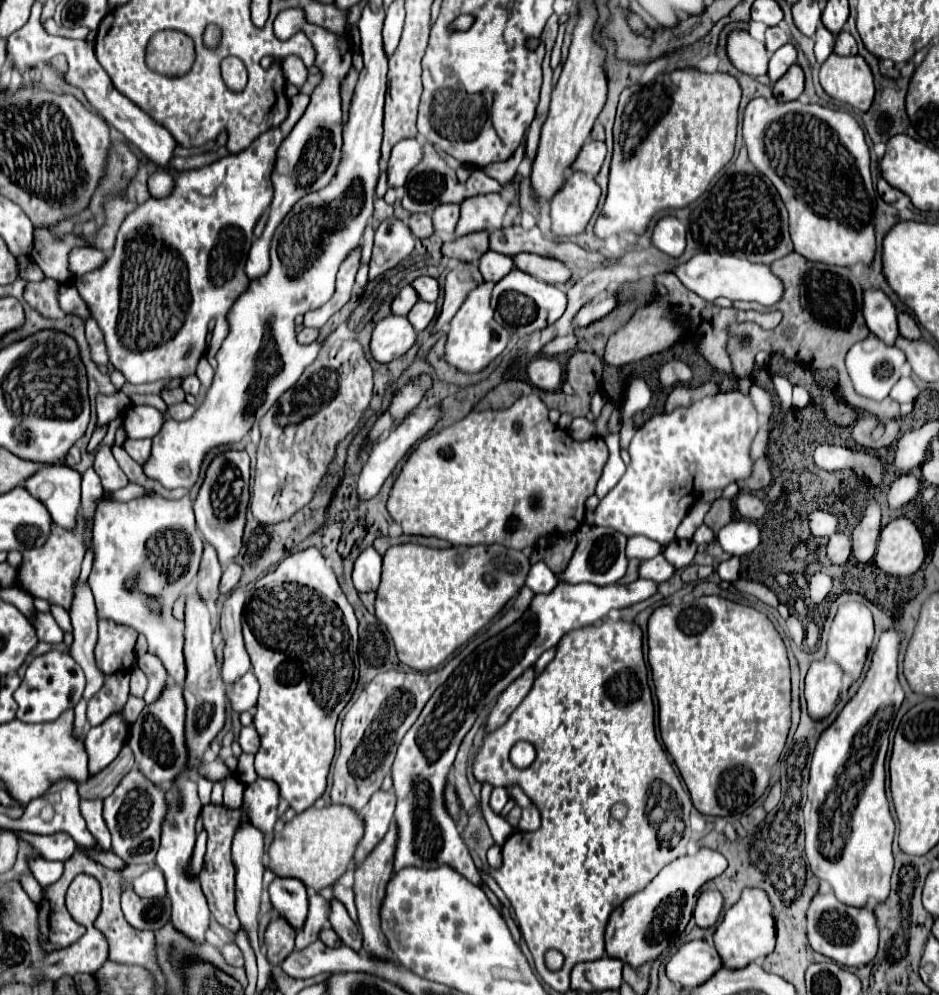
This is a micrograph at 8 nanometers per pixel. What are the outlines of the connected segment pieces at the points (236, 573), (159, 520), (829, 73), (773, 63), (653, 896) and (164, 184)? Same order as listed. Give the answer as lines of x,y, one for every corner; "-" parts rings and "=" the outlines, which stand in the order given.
230,563
230,567
224,567
220,591
226,595
238,587
238,581
242,579
242,567
238,563
=
154,495
154,497
140,497
128,503
102,499
94,515
92,547
94,547
94,565
92,565
88,583
96,601
98,619
114,619
116,623
130,625
138,633
144,633
144,637
148,639
148,651
160,657
172,681
182,685
186,677
184,657
182,657
184,621
178,621
172,615
172,607
178,595
182,593
182,589
196,577
202,561
202,553
204,553
204,543
196,529
194,505
190,497
170,501
160,495
=
832,53
820,67
820,85
842,103
868,111
874,101
874,79
868,63
860,57
840,57
=
786,43
782,49
778,49
772,57
770,57
770,63
768,63
768,77
770,77
770,83
774,85
786,71
788,67
796,63
796,49
794,45
=
700,849
696,855
678,857
666,865
646,889
626,899
626,903
610,915
610,923
606,927
606,955
632,967
640,967
642,963
656,959
688,925
700,887
716,875
722,875
726,865
724,855
712,849
=
158,169
150,179
148,179
148,189
152,193
152,197
166,197
172,193
174,189
174,177
164,171
164,169

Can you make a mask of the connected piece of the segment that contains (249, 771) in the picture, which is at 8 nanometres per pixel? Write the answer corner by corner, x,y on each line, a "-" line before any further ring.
242,753
240,759
238,759
238,769
236,769
236,777
248,785
248,783
254,783
258,779
256,771
254,771
254,757
252,755
246,755

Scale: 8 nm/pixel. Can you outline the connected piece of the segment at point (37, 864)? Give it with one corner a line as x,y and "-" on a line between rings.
38,857
38,859
30,861
30,869
32,869
36,881
42,887
50,887
52,883
56,883
62,877
64,863
60,863
60,861
46,861
46,859

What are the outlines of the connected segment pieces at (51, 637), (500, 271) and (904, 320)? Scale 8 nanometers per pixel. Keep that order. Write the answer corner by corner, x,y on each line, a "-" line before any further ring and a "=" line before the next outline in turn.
38,613
34,625
36,625
36,633
38,633
40,641
46,641
46,643
64,641
64,631
58,627
58,623
54,621
54,617
50,613
=
486,251
480,257
480,271
484,275
486,281
500,281
504,275
508,275
512,271
514,263
512,257
508,255
498,255
496,251
=
900,313
900,335
906,337
906,339
920,339
920,329
918,325
914,323
914,319
906,313

